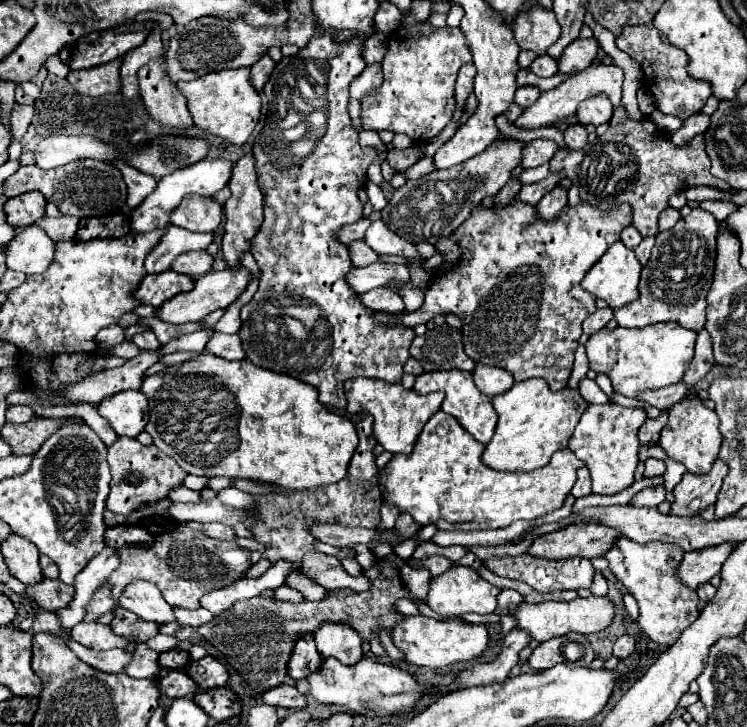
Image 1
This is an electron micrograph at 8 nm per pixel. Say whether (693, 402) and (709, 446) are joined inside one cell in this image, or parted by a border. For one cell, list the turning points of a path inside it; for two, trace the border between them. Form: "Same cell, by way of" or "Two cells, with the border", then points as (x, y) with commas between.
Same cell, by way of (698, 427)

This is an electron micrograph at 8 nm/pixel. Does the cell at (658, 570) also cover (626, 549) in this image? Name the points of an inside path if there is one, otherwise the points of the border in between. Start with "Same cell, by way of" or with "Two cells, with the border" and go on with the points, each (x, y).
Same cell, by way of (650, 572)

